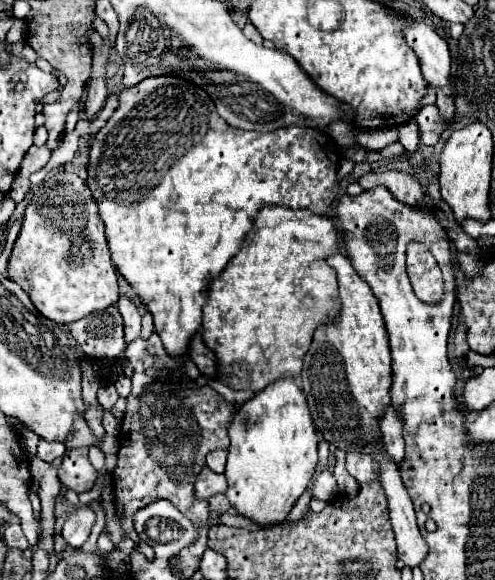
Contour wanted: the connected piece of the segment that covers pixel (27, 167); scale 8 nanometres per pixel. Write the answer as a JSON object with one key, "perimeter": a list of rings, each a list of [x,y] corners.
{"perimeter":[[[43,144],[43,146],[31,146],[29,152],[25,154],[23,162],[21,162],[19,174],[23,178],[29,178],[33,172],[41,170],[49,162],[49,156],[51,156],[51,148],[47,144]]]}

